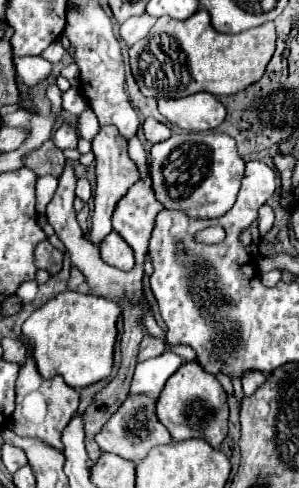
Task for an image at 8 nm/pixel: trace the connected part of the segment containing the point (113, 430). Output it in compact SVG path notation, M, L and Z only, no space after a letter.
M128 395L126 401L120 405L120 409L110 417L110 421L96 435L96 443L102 451L120 455L122 459L128 459L134 463L140 463L152 447L166 445L170 441L172 437L168 429L156 417L156 397L150 397L150 395Z

